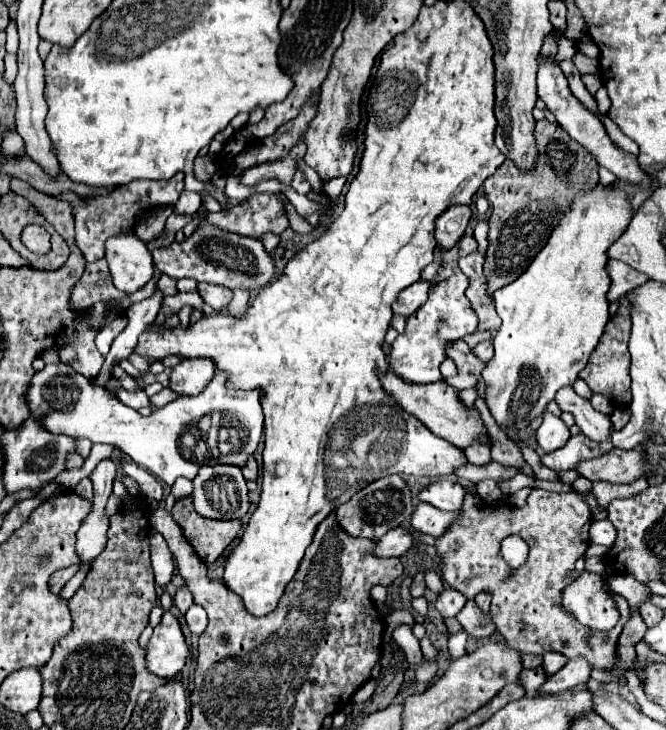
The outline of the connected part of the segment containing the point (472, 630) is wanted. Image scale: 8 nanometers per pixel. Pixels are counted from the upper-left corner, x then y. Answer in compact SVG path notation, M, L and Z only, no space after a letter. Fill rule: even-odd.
M469 599L465 603L465 607L459 611L457 621L473 637L489 637L495 631L495 625L493 625L491 617L489 615L483 615L473 599Z

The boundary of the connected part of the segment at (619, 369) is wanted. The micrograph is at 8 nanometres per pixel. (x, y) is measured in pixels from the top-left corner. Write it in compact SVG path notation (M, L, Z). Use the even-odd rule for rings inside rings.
M627 297L619 299L619 309L615 313L615 317L607 323L605 333L597 345L597 349L593 351L587 367L579 373L581 379L587 381L587 385L591 387L593 393L601 393L609 399L615 399L611 403L615 405L623 405L627 407L631 403L631 391L629 391L629 351L627 351L627 341L629 341L629 331L631 331L631 317L629 317L629 301Z

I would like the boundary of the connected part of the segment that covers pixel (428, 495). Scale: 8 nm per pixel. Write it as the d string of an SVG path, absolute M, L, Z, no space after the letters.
M443 479L425 487L419 493L419 499L441 511L457 511L465 499L465 487L461 483L453 483L451 479Z

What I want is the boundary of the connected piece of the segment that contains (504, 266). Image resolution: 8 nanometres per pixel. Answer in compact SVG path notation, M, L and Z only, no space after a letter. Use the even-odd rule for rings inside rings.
M537 121L535 139L539 147L539 159L533 171L521 173L509 159L483 183L485 197L489 199L493 213L489 217L489 249L485 259L485 275L489 291L495 291L515 281L543 249L551 231L561 221L561 215L571 209L575 193L593 189L599 181L599 165L595 157L573 141L557 123Z

